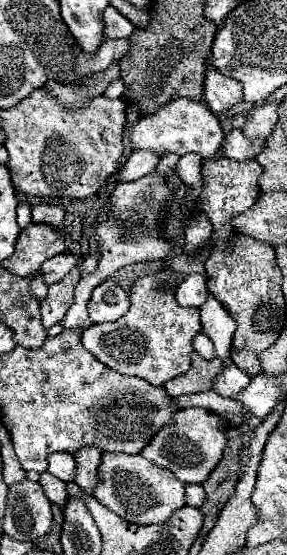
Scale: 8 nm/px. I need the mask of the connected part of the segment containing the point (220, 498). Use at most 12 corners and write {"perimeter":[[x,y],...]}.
{"perimeter":[[228,428],[222,460],[202,482],[206,536],[240,478],[240,428]]}

